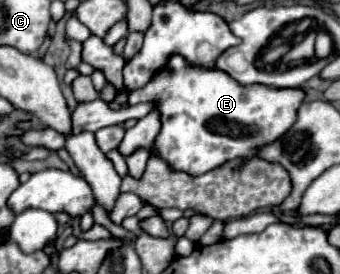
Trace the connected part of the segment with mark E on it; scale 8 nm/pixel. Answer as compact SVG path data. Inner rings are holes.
M88 37L82 43L82 61L90 63L96 69L102 69L106 81L116 87L118 93L128 95L128 105L154 101L156 109L162 113L162 129L154 141L154 151L170 163L172 169L186 171L190 175L202 175L230 159L244 157L250 159L256 155L256 149L276 141L282 137L296 121L296 111L304 99L304 93L300 89L274 89L266 85L238 85L232 77L228 77L224 71L218 69L202 69L202 67L190 67L180 55L170 57L170 63L166 69L162 69L148 85L142 89L128 91L122 83L122 67L125 65L123 57L114 55L112 47L104 45L100 37Z

